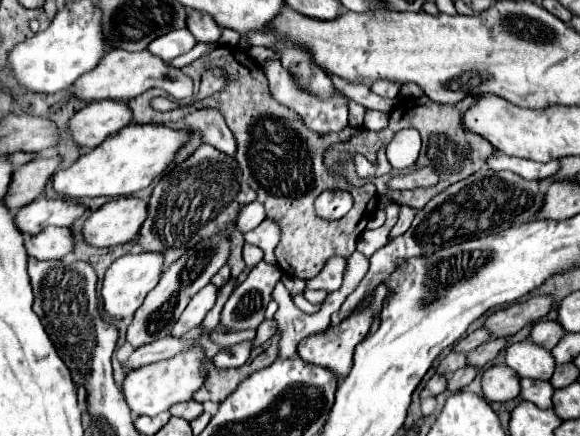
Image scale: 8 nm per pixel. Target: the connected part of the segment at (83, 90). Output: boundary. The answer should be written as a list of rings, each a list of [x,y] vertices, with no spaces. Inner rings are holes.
[[[112,49],[94,71],[88,71],[86,75],[78,77],[74,85],[70,87],[72,95],[86,101],[100,101],[100,99],[134,99],[140,93],[160,87],[166,89],[174,99],[186,99],[192,97],[192,79],[182,73],[182,69],[172,67],[170,63],[162,61],[160,57],[154,57],[150,51],[124,51],[124,49]]]

